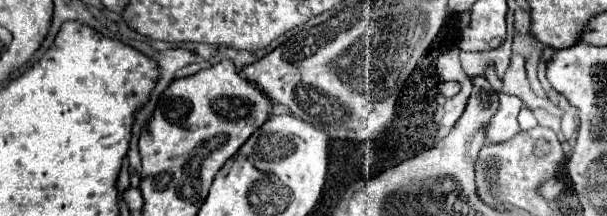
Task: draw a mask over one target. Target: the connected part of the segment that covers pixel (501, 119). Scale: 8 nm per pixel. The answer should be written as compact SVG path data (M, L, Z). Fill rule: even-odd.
M505 93L499 95L499 109L491 117L489 125L485 127L485 137L489 143L507 141L521 131L519 123L517 123L517 115L519 115L521 107L523 107L523 103L519 97L505 95Z

